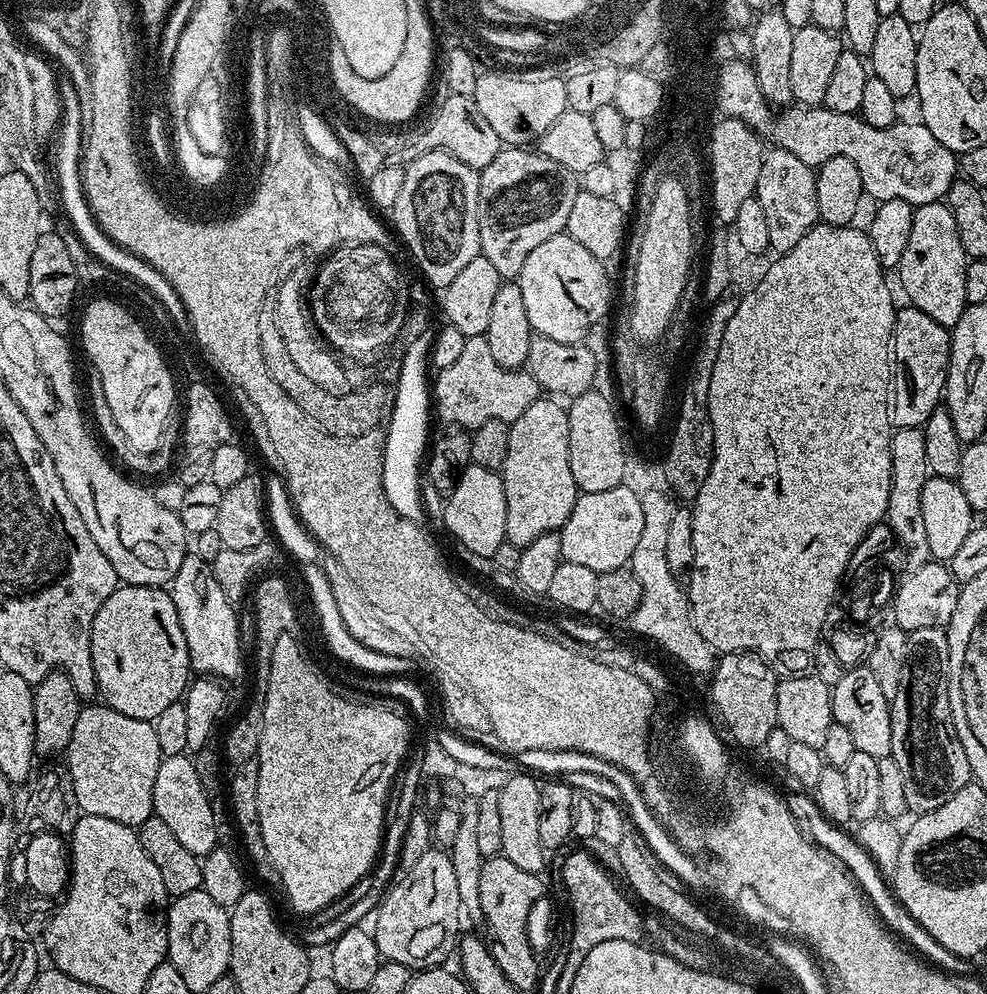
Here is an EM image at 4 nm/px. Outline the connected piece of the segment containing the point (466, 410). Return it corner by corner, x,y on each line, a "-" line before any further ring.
484,335
467,337
462,355
450,366
439,369
434,376
434,412
446,423
460,430
482,426
482,422
501,420
510,426
522,418
526,406
541,399
542,390
527,370
503,368
490,354

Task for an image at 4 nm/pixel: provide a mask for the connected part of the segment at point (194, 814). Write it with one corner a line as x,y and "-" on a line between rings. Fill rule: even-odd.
164,756
158,766
158,778
154,778
154,798
152,811
170,831
190,850
190,854
201,858
217,847
216,827
214,826
214,810
210,810
210,802
206,798
206,790
202,790
202,782
198,778
193,757

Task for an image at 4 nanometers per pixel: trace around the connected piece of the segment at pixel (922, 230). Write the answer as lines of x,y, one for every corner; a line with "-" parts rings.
947,203
919,205
914,211
914,226
898,265
900,284
908,295
907,303
922,310
922,314
930,314
943,328
952,329
968,304
966,266
969,259
962,250
962,238
958,238
958,222
954,222
954,214

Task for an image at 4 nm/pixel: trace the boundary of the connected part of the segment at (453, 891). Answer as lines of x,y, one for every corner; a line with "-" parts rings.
433,846
401,876
400,881
397,879
391,885
393,888
385,894
376,912
374,935
381,957
410,970
427,970
443,965
451,952
453,955
462,935
462,909
451,855

